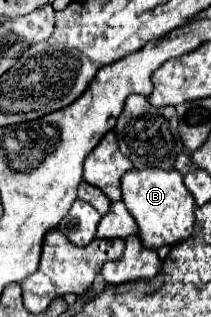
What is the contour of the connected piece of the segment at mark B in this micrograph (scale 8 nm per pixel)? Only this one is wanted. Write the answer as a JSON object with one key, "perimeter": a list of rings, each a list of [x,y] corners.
{"perimeter":[[[153,167],[131,169],[121,179],[123,203],[139,225],[139,237],[145,247],[159,249],[185,241],[195,225],[195,201],[183,183],[183,175],[175,169],[159,171]]]}

